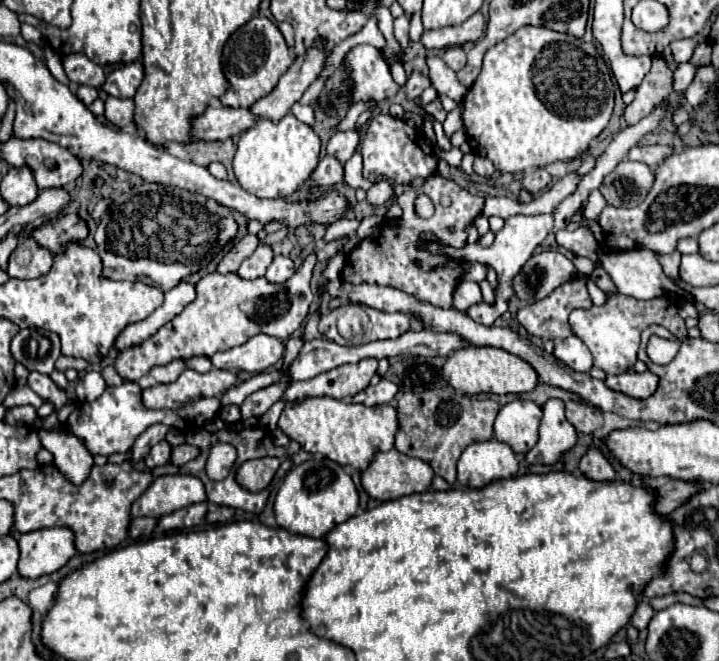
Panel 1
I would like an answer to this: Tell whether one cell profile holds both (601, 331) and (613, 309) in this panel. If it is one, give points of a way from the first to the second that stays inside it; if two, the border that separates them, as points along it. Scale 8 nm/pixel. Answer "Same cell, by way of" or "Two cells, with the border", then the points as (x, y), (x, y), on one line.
Same cell, by way of (607, 319)

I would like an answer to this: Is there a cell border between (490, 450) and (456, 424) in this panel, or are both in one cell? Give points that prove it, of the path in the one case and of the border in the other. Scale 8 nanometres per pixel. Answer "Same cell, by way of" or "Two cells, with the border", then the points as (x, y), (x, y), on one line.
Two cells, with the border (457, 486), (457, 463), (462, 452), (470, 444), (493, 439)

